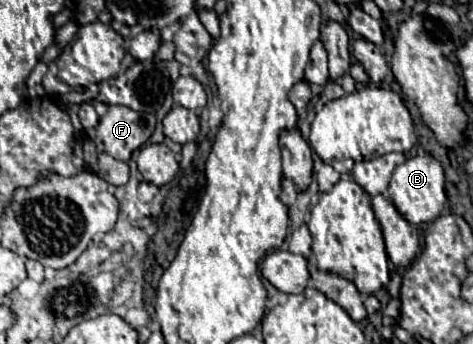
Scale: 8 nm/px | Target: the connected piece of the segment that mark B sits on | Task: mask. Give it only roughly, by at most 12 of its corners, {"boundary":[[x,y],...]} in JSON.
{"boundary":[[432,155],[406,159],[388,197],[412,225],[434,221],[447,202]]}

